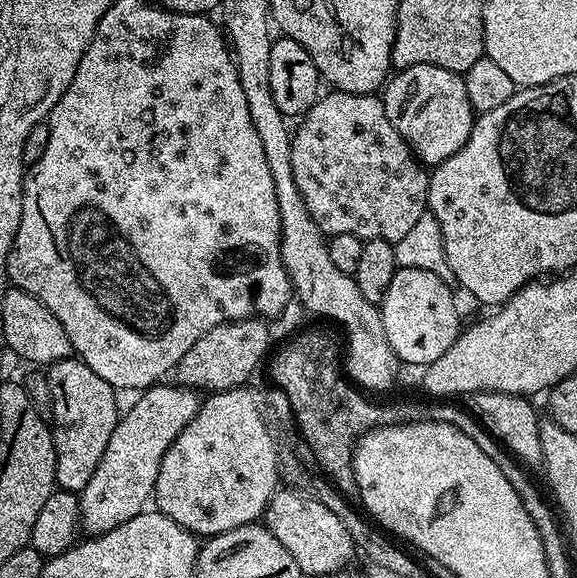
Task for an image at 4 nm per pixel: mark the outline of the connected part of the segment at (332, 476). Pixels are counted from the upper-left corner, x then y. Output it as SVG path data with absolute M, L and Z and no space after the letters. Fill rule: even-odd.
M305 330L302 334L294 336L290 342L285 342L272 355L271 361L268 363L269 374L272 385L278 386L287 396L287 400L293 409L293 417L295 425L305 443L308 444L309 450L315 456L317 461L317 470L324 477L328 478L338 490L349 492L354 489L353 484L353 448L357 445L357 440L362 438L368 430L373 430L377 426L397 426L401 422L418 421L419 416L426 422L446 422L455 428L459 428L459 432L463 432L463 436L471 436L471 440L475 440L475 444L479 444L479 448L483 448L483 452L487 452L493 456L495 464L499 464L499 472L507 474L507 480L515 487L522 485L521 478L512 471L515 466L514 459L510 457L504 449L499 448L492 434L488 430L482 428L464 409L456 410L455 407L449 406L453 404L434 404L432 401L421 402L393 402L390 406L380 406L377 402L372 402L372 397L366 396L346 375L343 373L343 350L337 347L337 342L329 334L324 334L321 330Z

